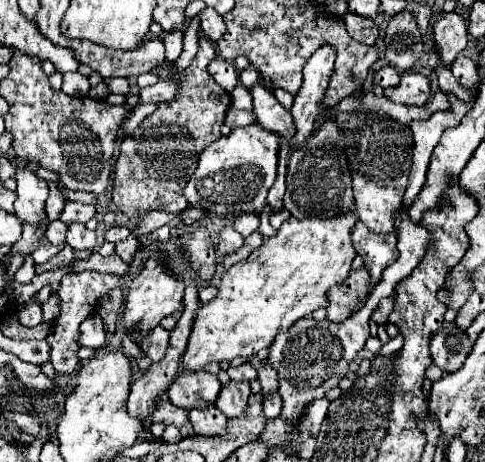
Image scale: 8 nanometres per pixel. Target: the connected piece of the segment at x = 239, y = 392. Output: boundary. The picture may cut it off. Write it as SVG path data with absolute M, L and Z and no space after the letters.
M229 380L229 384L225 384L221 388L221 394L215 402L217 408L221 408L225 412L227 418L233 418L233 416L239 416L247 404L247 398L249 398L251 390L249 390L249 382L241 380L241 382L235 382L235 380Z

